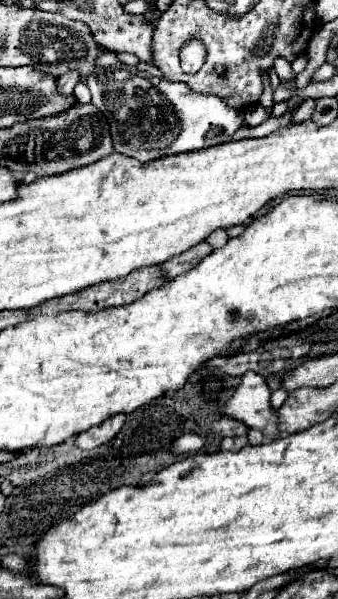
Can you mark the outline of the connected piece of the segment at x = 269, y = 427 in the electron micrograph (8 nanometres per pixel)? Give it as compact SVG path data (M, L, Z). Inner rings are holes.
M247 372L241 378L235 394L221 408L221 416L241 420L247 428L257 428L267 440L275 440L279 430L275 424L275 414L269 404L271 390L263 376Z

